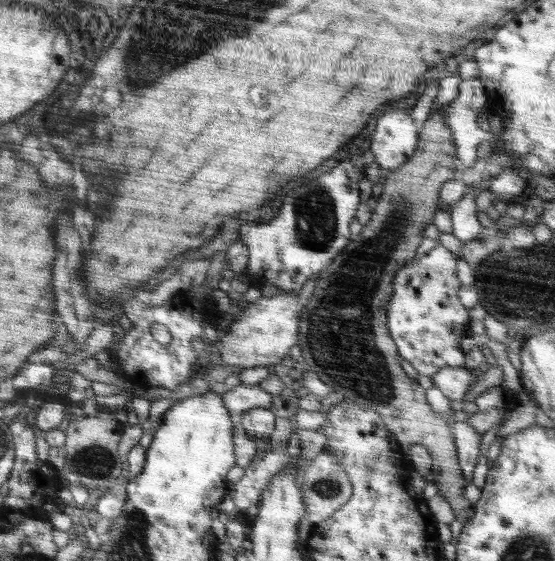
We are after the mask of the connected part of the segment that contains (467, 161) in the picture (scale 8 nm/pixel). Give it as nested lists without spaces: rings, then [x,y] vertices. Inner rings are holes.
[[[471,78],[471,80],[462,80],[459,87],[457,97],[447,104],[442,106],[440,114],[443,116],[443,123],[449,128],[452,133],[452,144],[455,146],[457,152],[457,159],[461,170],[470,168],[475,165],[477,157],[477,147],[485,141],[489,141],[495,148],[504,148],[505,142],[503,138],[492,132],[485,132],[478,126],[478,115],[485,110],[487,105],[487,96],[481,80],[479,78]]]

